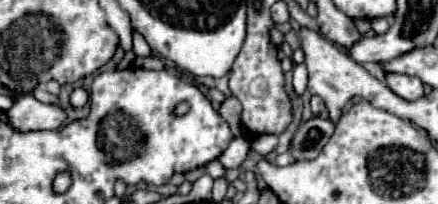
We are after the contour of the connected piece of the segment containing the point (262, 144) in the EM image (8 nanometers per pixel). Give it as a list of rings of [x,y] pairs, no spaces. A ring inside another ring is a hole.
[[[261,134],[261,136],[251,140],[251,150],[261,152],[261,154],[269,154],[271,150],[275,150],[275,146],[277,146],[275,134]]]

